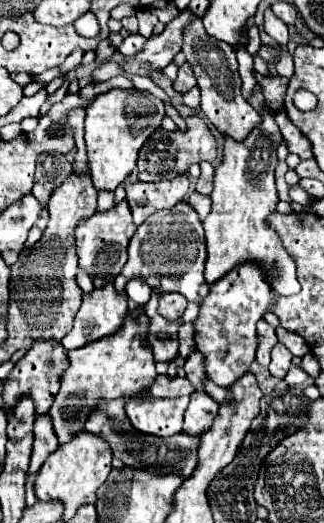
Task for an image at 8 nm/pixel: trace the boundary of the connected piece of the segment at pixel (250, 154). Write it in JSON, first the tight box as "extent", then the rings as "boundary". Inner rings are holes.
{"extent":[203,108,301,296],"boundary":[[[265,108],[261,112],[263,122],[249,134],[249,138],[241,144],[225,138],[223,162],[215,168],[215,190],[211,194],[211,214],[203,220],[205,240],[207,240],[207,264],[205,264],[205,280],[207,284],[215,284],[221,276],[231,272],[235,266],[243,262],[257,264],[271,290],[277,296],[297,294],[301,290],[295,276],[295,260],[285,250],[279,234],[267,224],[267,216],[275,212],[279,202],[275,190],[273,170],[277,166],[277,144],[281,140],[281,132],[275,124],[275,112]]]}

